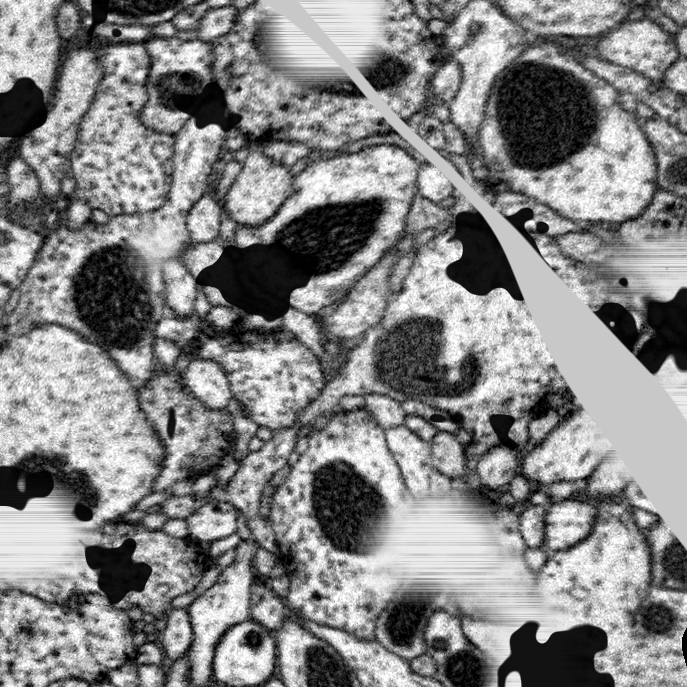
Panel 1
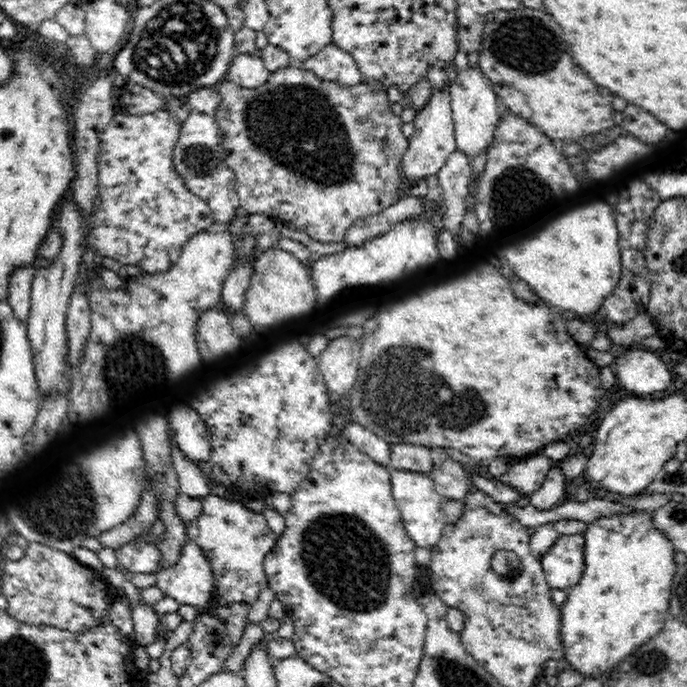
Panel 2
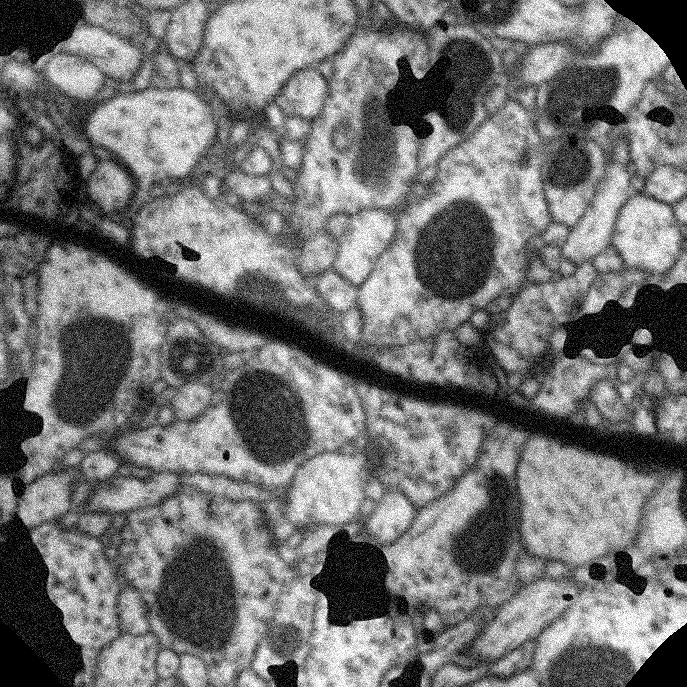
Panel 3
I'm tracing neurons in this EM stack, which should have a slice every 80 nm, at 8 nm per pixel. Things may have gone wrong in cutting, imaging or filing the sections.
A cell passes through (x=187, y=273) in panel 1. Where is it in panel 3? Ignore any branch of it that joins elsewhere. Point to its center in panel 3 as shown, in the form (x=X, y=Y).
(x=391, y=516)

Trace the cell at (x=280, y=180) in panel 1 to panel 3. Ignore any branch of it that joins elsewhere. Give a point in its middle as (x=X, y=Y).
(x=329, y=489)

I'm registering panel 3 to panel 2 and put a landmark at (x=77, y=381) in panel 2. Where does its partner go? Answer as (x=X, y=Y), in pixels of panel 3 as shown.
(x=524, y=585)

